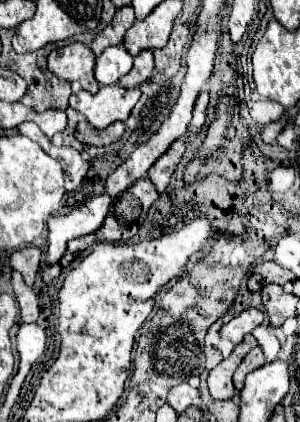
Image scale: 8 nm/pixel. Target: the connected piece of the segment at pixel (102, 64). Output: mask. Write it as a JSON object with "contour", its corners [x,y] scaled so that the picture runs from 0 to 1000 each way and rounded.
{"contour":[[[357,111],[343,130],[323,135],[317,154],[317,187],[330,201],[377,201],[390,197],[410,178],[430,173],[443,159],[443,135],[417,121],[417,111]]]}

